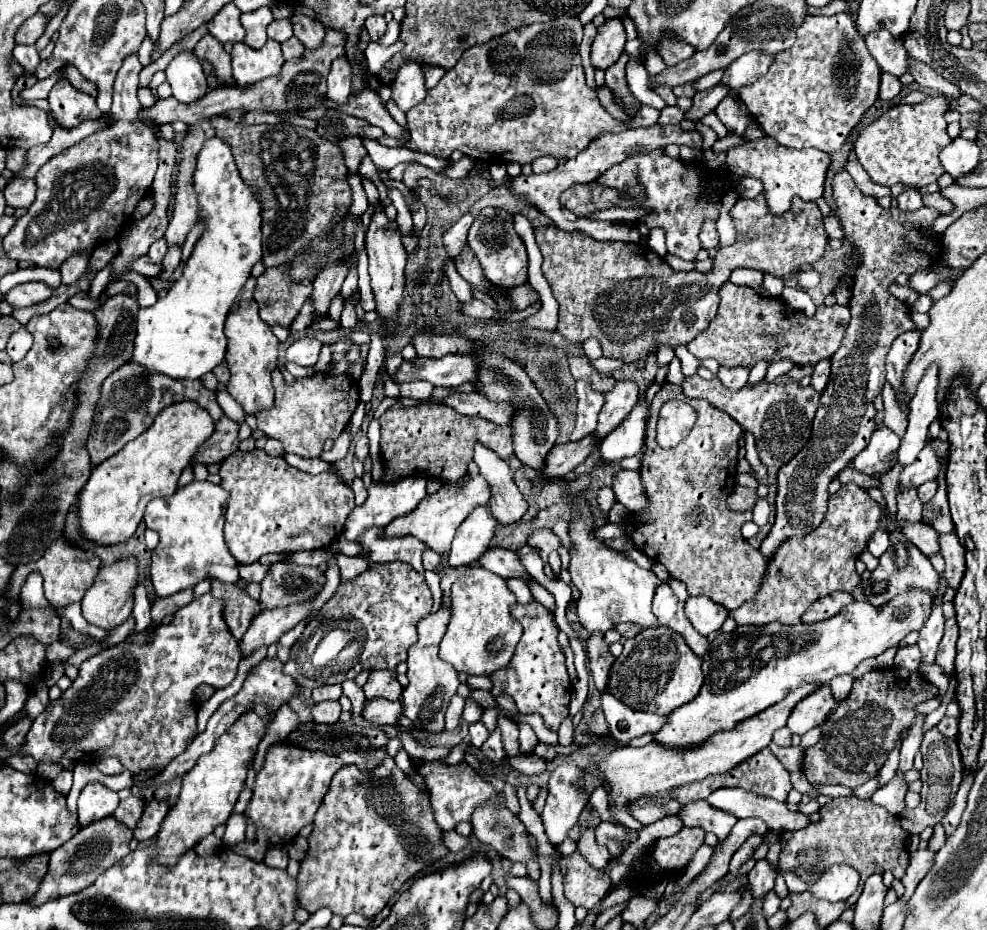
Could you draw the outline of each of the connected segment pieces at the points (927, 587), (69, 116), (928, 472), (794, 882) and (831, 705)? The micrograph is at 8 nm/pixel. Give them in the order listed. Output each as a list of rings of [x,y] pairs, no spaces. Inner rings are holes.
[[[892,531],[890,533],[890,547],[880,557],[880,565],[876,567],[876,571],[872,571],[872,577],[868,581],[862,581],[852,591],[852,597],[856,601],[870,601],[872,605],[884,605],[892,597],[908,591],[908,589],[928,591],[928,593],[932,593],[932,599],[934,599],[938,595],[938,591],[940,591],[940,575],[934,571],[930,559],[916,545],[912,545],[900,531]],[[872,585],[878,585],[876,587],[878,591],[874,591]]]
[[[60,79],[58,85],[52,87],[48,95],[48,105],[56,125],[64,129],[74,129],[82,121],[96,119],[98,115],[102,115],[96,105],[96,99],[76,91],[66,79]]]
[[[934,439],[920,451],[920,455],[916,457],[914,463],[904,465],[902,475],[900,475],[898,493],[916,489],[926,481],[936,479],[938,469],[940,469],[940,457],[948,457],[948,441]]]
[[[850,865],[826,867],[824,873],[808,881],[802,879],[796,871],[782,871],[782,877],[790,893],[810,891],[816,897],[828,901],[846,901],[858,889],[858,881],[860,881],[860,873]]]
[[[824,685],[822,689],[818,689],[816,693],[812,693],[810,697],[806,697],[796,705],[796,709],[788,717],[788,729],[794,735],[804,735],[812,727],[822,725],[828,713],[834,709],[836,709],[836,701],[830,693],[830,687]]]

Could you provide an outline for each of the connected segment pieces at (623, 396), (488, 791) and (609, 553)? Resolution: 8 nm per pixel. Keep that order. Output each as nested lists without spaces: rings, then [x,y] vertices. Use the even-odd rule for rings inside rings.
[[[630,379],[616,381],[616,385],[604,397],[606,401],[600,411],[598,427],[596,427],[598,439],[604,439],[612,429],[616,429],[626,419],[626,415],[640,399],[640,389],[636,381],[630,381]]]
[[[438,761],[432,763],[416,763],[416,771],[424,777],[428,793],[430,793],[430,803],[434,809],[434,819],[440,825],[442,831],[450,831],[456,827],[456,823],[460,821],[470,821],[474,809],[478,805],[482,805],[484,801],[496,801],[496,803],[504,803],[504,797],[496,797],[494,789],[490,783],[486,783],[468,763],[458,763],[454,767],[446,767],[440,765]]]
[[[582,497],[574,501],[572,515],[570,537],[574,551],[570,553],[572,561],[568,571],[572,575],[572,585],[580,591],[576,613],[582,627],[590,633],[608,631],[624,622],[633,622],[644,629],[658,627],[658,621],[652,613],[652,597],[656,593],[656,585],[662,585],[662,581],[652,571],[638,567],[634,561],[626,559],[624,553],[608,549],[604,541],[594,537],[596,527],[592,525],[592,513]]]

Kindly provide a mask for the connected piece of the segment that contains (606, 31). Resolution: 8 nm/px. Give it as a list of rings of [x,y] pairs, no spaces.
[[[608,19],[602,27],[598,27],[598,35],[592,43],[590,51],[592,67],[606,71],[608,65],[612,65],[612,61],[620,59],[624,43],[626,43],[626,33],[622,19]]]

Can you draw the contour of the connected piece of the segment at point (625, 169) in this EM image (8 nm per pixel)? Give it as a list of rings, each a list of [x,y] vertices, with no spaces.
[[[662,149],[650,151],[650,153],[640,153],[640,155],[632,155],[626,161],[622,161],[620,165],[614,165],[612,169],[608,169],[598,183],[618,189],[620,193],[626,187],[638,185],[642,183],[646,187],[646,201],[642,207],[650,207],[652,213],[642,217],[642,221],[654,229],[654,227],[662,227],[666,231],[666,247],[668,253],[682,257],[684,261],[694,261],[696,253],[702,249],[700,241],[698,241],[698,233],[700,227],[706,219],[716,221],[722,203],[710,203],[706,201],[706,197],[702,195],[698,199],[698,189],[706,189],[710,181],[710,175],[706,177],[698,177],[698,173],[694,175],[694,165],[686,163],[686,161],[674,161],[670,159]]]

